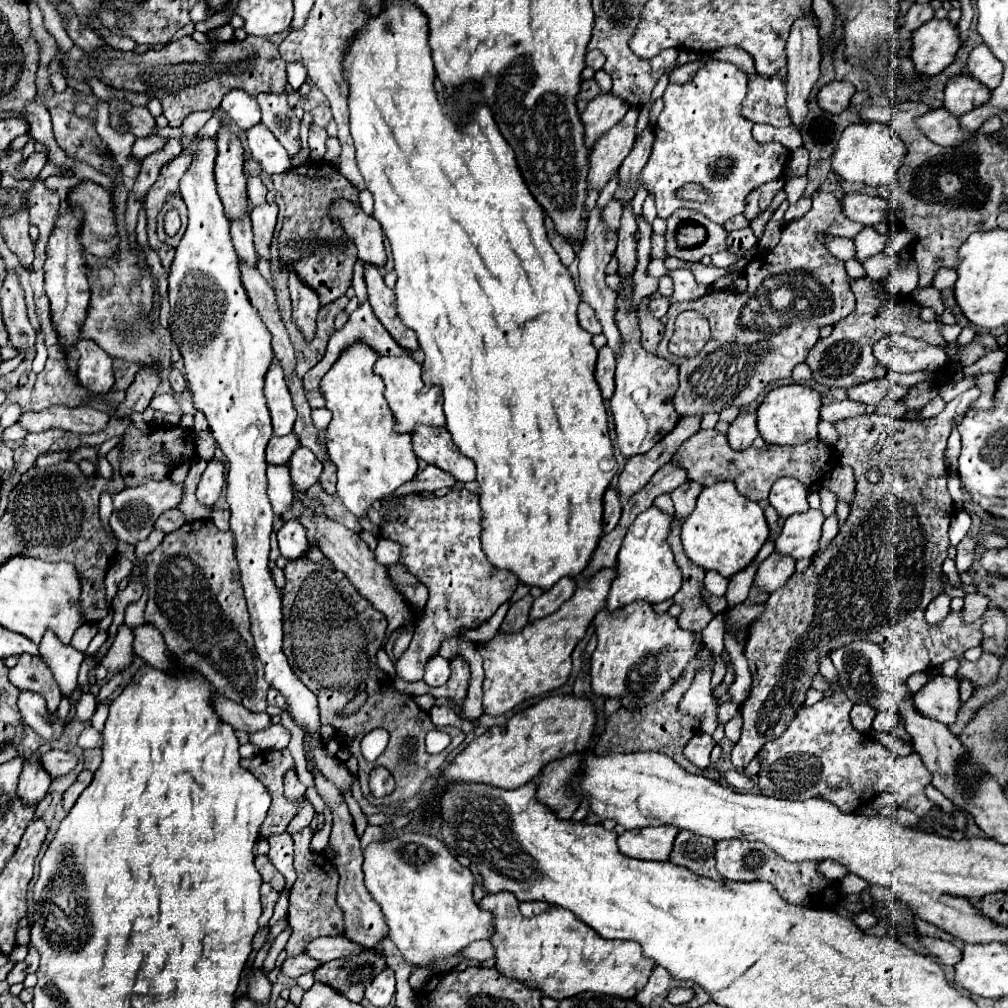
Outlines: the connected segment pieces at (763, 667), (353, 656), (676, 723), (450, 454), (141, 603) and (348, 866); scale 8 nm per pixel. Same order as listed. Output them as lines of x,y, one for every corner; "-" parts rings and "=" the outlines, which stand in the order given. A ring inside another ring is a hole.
970,388
964,394
956,396
946,404
944,412
926,422
906,422
890,416
856,416
848,420
836,422
836,430
840,432
840,440
836,450
840,454
840,462
854,468
854,476
858,480
856,500
848,514
846,524
840,528
838,536
828,544
826,552
820,554
806,572
794,574
780,590
772,592
766,600
764,614
752,624
744,656
748,660
748,668
752,674
752,690
744,700
740,714
744,720
742,738
732,750
732,764
736,770
744,770
748,762
758,754
758,750
784,732
790,724
796,710
804,704
804,694
810,688
812,676
818,672
816,658
820,654
830,654
832,648
844,646
852,640
872,640
882,646
884,652
902,652
906,648
906,676
918,670
940,666
950,658
960,660
960,676
966,676
980,686
996,678
1000,662
988,662
988,666
976,666
976,662
968,662
962,658
962,652
978,646
982,642
982,624
980,616
974,624
966,624
962,620
962,612
948,614
946,620
938,626
930,626
924,618
926,606
942,592
942,584
938,580
942,572
942,562
946,560
946,552
950,546
948,528
954,514
954,502
946,490
948,482
948,466
946,466
946,440
954,428
954,418
964,414
970,404
980,396
978,388
-
870,468
880,470
880,482
870,484
866,480
866,472
=
302,556
300,560
288,562
284,572
286,572
286,588
282,590
282,594
284,594
282,596
284,654
288,656
288,662
290,662
292,670
296,672
296,676
318,696
321,724
332,724
336,730
340,730
340,728
346,730
346,736
344,738
340,736
340,740
358,758
358,770
360,770
358,776
360,776
362,794
370,804
380,806
380,804
412,800
420,792
422,784
436,770
440,770
446,756
464,742
466,734
458,728
444,728
444,732
448,732
452,738
450,746
436,756
428,754
426,746
424,746
424,736
432,730
428,712
424,712
420,706
416,706
414,698
404,696
404,694
400,696
398,692
394,692
390,678
376,666
376,650
380,648
380,644
384,640
384,632
386,632
384,614
378,612
376,608
372,608
372,604
366,598
364,598
364,610
358,610
358,608
362,608
362,596
356,590
346,590
346,588
350,588
352,582
342,572
332,572
328,568
320,568
318,564
312,564
306,556
-
358,690
368,692
366,704
350,716
336,718
336,712
-
374,728
388,730
390,742
378,760
366,762
360,752
360,740
364,734
368,734
-
408,736
418,738
418,756
416,756
414,764
400,760
400,744
-
376,766
384,766
386,770
390,770
390,774
396,780
396,790
390,796
374,798
370,794
368,780
370,780
370,772
=
705,647
702,652
698,653
693,658
686,668
684,668
684,676
668,690
664,692
664,700
660,700
660,704
652,704
652,708
642,708
640,712
630,712
626,708
620,708
616,710
612,716
608,716
606,720
606,728
604,728
604,734
600,736
598,744
594,746
594,752
596,754
616,754
616,752
648,752
648,750
654,750
654,752
662,752
666,754
668,758
672,758
676,764
680,764
682,768
686,768
686,772
692,772
692,774
704,774
712,780
718,780
720,774
718,772
706,772
706,770
700,770
696,768
692,762
688,762
682,754
682,748
684,744
698,732
696,724
692,724
692,720
688,720
688,716
680,716
676,712
676,706
682,698
682,694
688,690
688,684
692,682
696,674
696,670
706,662
714,658
712,650
=
418,424
414,428
412,448
418,458
446,472
452,472
452,476
456,476
460,482
476,480
474,460
468,456
462,456
462,452
452,444
452,438
446,426
434,428
434,426
=
146,584
146,592
142,595
138,602
132,602
128,604
126,608
126,614
124,614
124,622
128,624
128,628
136,628
138,624
144,624
144,606
146,606
148,600
148,586
=
314,774
316,778
316,790
326,802
328,810
334,816
334,826
330,834
330,848
334,850
334,866
340,874
340,890
338,890
338,906
344,910
346,916
346,926
344,926
344,936
364,948
374,948
382,936
388,934
388,926
384,924
384,916
380,912
380,906
372,900
364,886
364,872
362,872
362,850
360,850
360,838
356,836
354,830
354,820
352,814
348,812
348,806
344,802
344,796
340,794
338,788
334,788
330,782
326,782
320,774

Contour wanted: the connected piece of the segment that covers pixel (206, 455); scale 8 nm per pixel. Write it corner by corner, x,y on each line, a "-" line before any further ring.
194,432
196,440
196,448
198,448
198,456
206,461
214,458
216,442
212,435
207,432

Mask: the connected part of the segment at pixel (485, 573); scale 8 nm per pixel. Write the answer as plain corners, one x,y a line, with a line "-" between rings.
452,490
446,496
440,498
424,498
420,494
408,494
402,500
402,506
388,516
390,524
382,526
382,536
396,540
402,546
402,556
400,562
420,580
428,586
428,602
426,602
426,616
424,620
418,622
414,630
414,638
408,646
408,650
398,658
396,662
396,676
414,682
422,680
424,674
424,660
432,654
438,652
440,640
444,636
454,636
458,628
474,628
476,622
488,620
502,602
506,602
516,586
518,586
518,576
510,570
502,570
490,564
490,560
484,556
482,550
482,508
478,502
478,494
472,494
468,490

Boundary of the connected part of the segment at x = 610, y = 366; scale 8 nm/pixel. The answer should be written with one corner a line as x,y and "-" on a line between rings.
608,346
600,348
594,376
604,398
610,398
614,392
614,366
616,366
616,358
612,356
612,350

